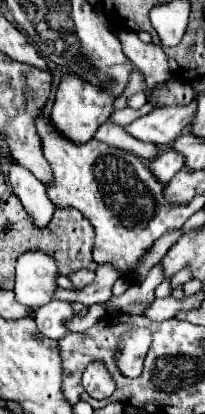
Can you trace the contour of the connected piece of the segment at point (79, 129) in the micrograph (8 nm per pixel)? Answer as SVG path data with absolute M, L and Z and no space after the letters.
M67 75L57 89L57 99L51 111L51 123L55 131L59 131L65 139L69 139L71 143L83 145L91 141L99 125L107 121L107 117L113 111L113 101L115 99L109 99L109 95L105 95L103 91L97 91L97 87L85 83L83 79L77 79L75 75Z

